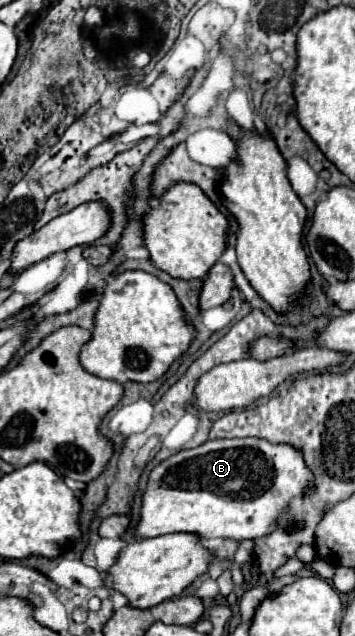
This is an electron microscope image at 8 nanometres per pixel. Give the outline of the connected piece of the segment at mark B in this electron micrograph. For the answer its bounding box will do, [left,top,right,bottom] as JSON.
[136,437,310,541]

